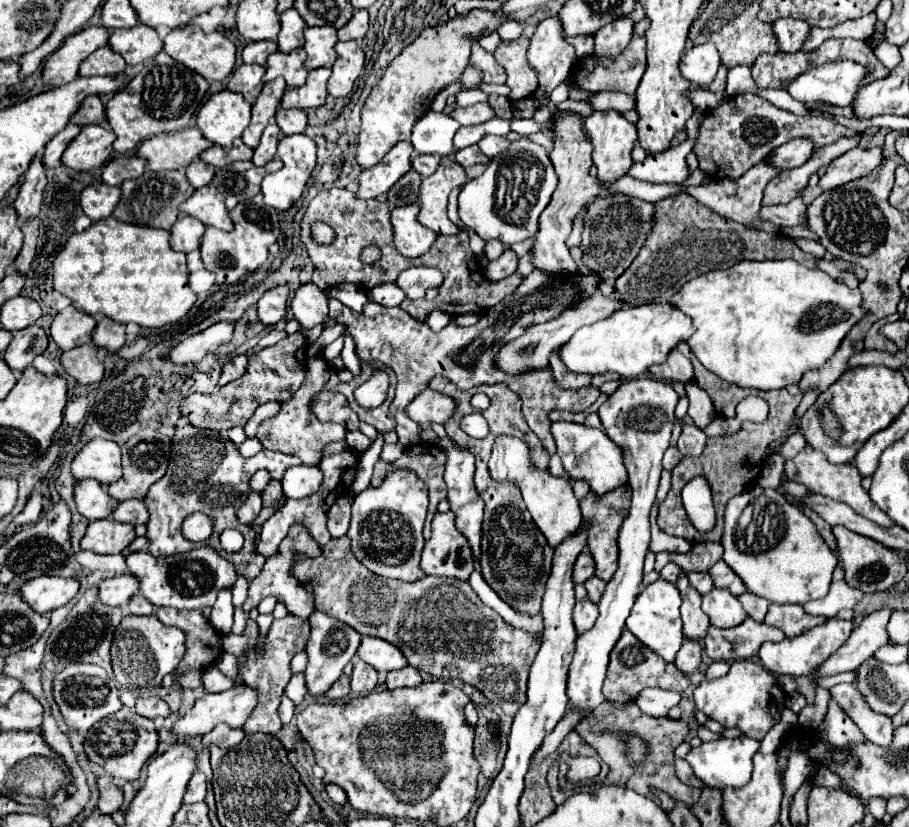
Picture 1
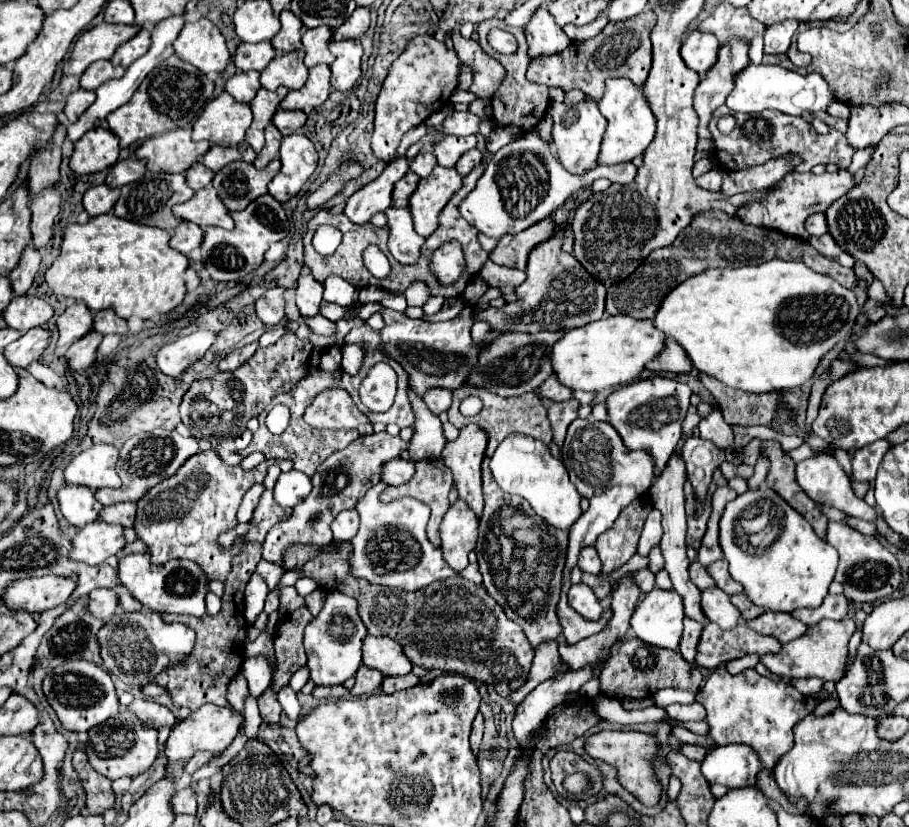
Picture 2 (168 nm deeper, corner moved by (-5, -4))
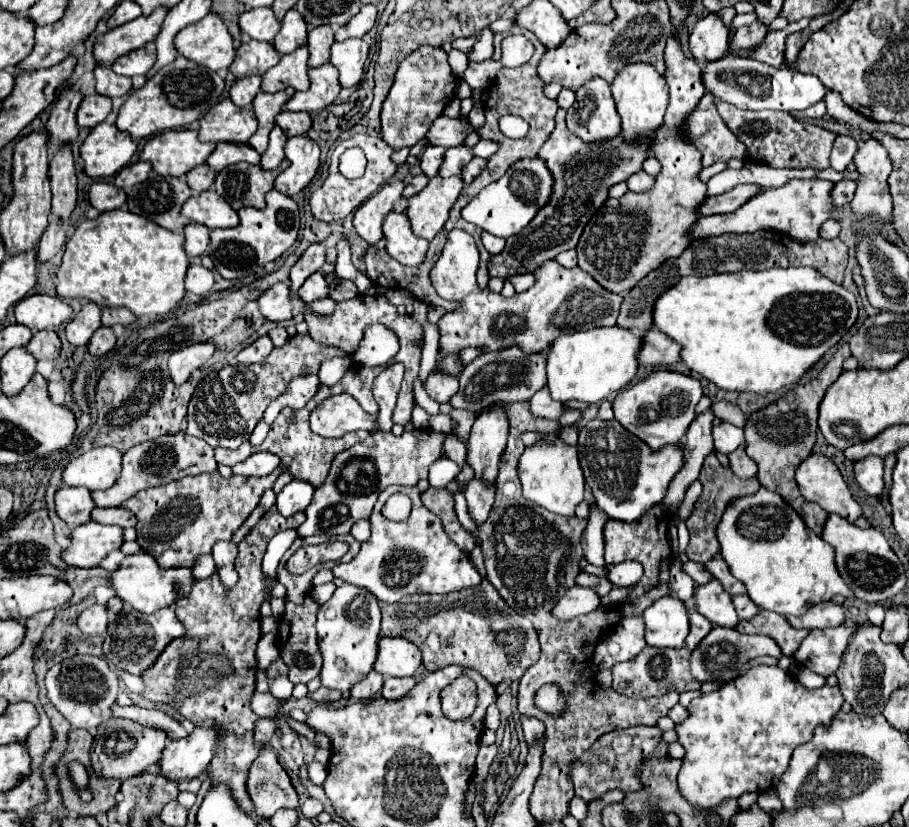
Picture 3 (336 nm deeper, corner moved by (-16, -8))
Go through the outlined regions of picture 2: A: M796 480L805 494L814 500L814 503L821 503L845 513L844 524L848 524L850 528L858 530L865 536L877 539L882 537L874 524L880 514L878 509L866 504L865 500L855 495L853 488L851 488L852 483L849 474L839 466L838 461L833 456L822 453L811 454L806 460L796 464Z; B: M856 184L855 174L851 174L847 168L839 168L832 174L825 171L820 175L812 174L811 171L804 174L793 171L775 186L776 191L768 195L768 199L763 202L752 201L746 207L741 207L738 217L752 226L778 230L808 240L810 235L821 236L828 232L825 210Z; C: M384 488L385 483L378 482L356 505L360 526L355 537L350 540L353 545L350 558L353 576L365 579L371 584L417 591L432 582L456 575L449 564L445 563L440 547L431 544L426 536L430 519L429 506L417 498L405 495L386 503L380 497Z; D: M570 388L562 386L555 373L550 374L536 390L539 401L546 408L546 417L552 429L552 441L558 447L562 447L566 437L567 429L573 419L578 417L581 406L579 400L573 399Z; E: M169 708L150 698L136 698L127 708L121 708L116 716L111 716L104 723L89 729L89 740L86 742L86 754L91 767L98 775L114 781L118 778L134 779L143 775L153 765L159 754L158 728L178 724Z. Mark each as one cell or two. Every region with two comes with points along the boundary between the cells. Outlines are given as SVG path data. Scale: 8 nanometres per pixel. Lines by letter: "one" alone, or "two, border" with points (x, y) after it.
A: two, border (846, 515), (860, 517), (873, 523)
B: two, border (823, 213), (813, 213), (804, 221), (804, 229), (809, 235)
C: one
D: two, border (538, 395), (540, 394), (557, 401), (572, 398)
E: two, border (127, 708), (145, 724), (156, 729)

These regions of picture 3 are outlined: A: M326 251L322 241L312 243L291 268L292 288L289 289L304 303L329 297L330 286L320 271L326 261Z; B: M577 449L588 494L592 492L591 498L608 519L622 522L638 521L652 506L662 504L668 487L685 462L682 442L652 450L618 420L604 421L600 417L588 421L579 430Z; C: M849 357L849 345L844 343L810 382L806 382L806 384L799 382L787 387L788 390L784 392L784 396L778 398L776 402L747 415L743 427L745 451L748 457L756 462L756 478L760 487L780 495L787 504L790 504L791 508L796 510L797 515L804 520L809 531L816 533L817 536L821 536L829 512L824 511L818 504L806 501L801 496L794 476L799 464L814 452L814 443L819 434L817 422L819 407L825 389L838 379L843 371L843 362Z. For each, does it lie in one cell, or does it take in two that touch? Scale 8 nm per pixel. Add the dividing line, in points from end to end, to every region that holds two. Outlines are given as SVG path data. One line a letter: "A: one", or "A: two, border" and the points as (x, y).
A: two, border (319, 271), (314, 271), (299, 286), (296, 292), (297, 296)
B: one
C: one

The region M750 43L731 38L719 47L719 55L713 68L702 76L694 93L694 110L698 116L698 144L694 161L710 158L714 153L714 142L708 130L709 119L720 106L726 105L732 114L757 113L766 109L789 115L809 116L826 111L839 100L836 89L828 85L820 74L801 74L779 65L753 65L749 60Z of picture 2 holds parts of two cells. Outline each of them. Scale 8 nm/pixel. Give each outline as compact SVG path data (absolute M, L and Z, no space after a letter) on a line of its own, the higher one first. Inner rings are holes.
M729 39L728 43L719 47L716 64L714 64L713 68L705 76L701 77L697 89L695 89L694 110L698 116L698 144L694 161L701 160L702 158L710 158L714 153L714 142L708 130L709 119L715 110L725 105L727 96L735 88L737 75L740 75L740 72L744 71L746 66L749 66L749 47L750 43L746 43L746 40Z
M753 65L745 67L736 77L735 88L727 96L725 105L734 113L757 113L766 109L777 110L789 115L809 116L811 113L826 111L837 103L836 89L828 85L820 74L801 74L779 65Z

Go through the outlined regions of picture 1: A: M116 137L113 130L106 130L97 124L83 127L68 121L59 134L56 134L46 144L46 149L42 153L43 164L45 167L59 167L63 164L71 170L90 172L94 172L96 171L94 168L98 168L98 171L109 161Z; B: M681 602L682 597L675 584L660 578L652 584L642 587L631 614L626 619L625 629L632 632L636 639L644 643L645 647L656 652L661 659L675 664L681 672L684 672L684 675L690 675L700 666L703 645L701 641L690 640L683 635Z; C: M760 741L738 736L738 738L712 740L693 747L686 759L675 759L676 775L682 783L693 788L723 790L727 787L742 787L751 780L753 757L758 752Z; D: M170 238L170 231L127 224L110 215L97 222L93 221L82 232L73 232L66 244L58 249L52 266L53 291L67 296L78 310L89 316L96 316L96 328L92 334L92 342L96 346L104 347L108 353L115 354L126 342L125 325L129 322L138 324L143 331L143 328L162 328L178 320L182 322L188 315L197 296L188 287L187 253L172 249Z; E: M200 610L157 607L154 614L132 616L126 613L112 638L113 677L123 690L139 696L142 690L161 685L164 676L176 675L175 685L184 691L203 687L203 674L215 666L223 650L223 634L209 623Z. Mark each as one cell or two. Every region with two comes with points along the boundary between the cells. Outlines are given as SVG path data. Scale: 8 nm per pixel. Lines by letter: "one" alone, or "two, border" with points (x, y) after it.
A: two, border (82, 126), (75, 138), (63, 151), (60, 158), (62, 163)
B: two, border (683, 635), (682, 643), (675, 653), (673, 663)
C: two, border (686, 759), (693, 773), (708, 787)
D: two, border (96, 316), (99, 314), (106, 315), (117, 322), (125, 324)
E: two, border (154, 612), (164, 623), (179, 627), (184, 635), (183, 656), (170, 672)

